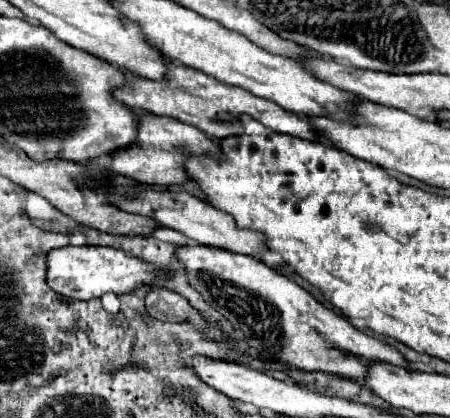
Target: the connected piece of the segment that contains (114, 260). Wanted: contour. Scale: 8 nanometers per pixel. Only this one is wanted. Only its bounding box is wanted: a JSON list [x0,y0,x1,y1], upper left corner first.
[48,246,170,300]

